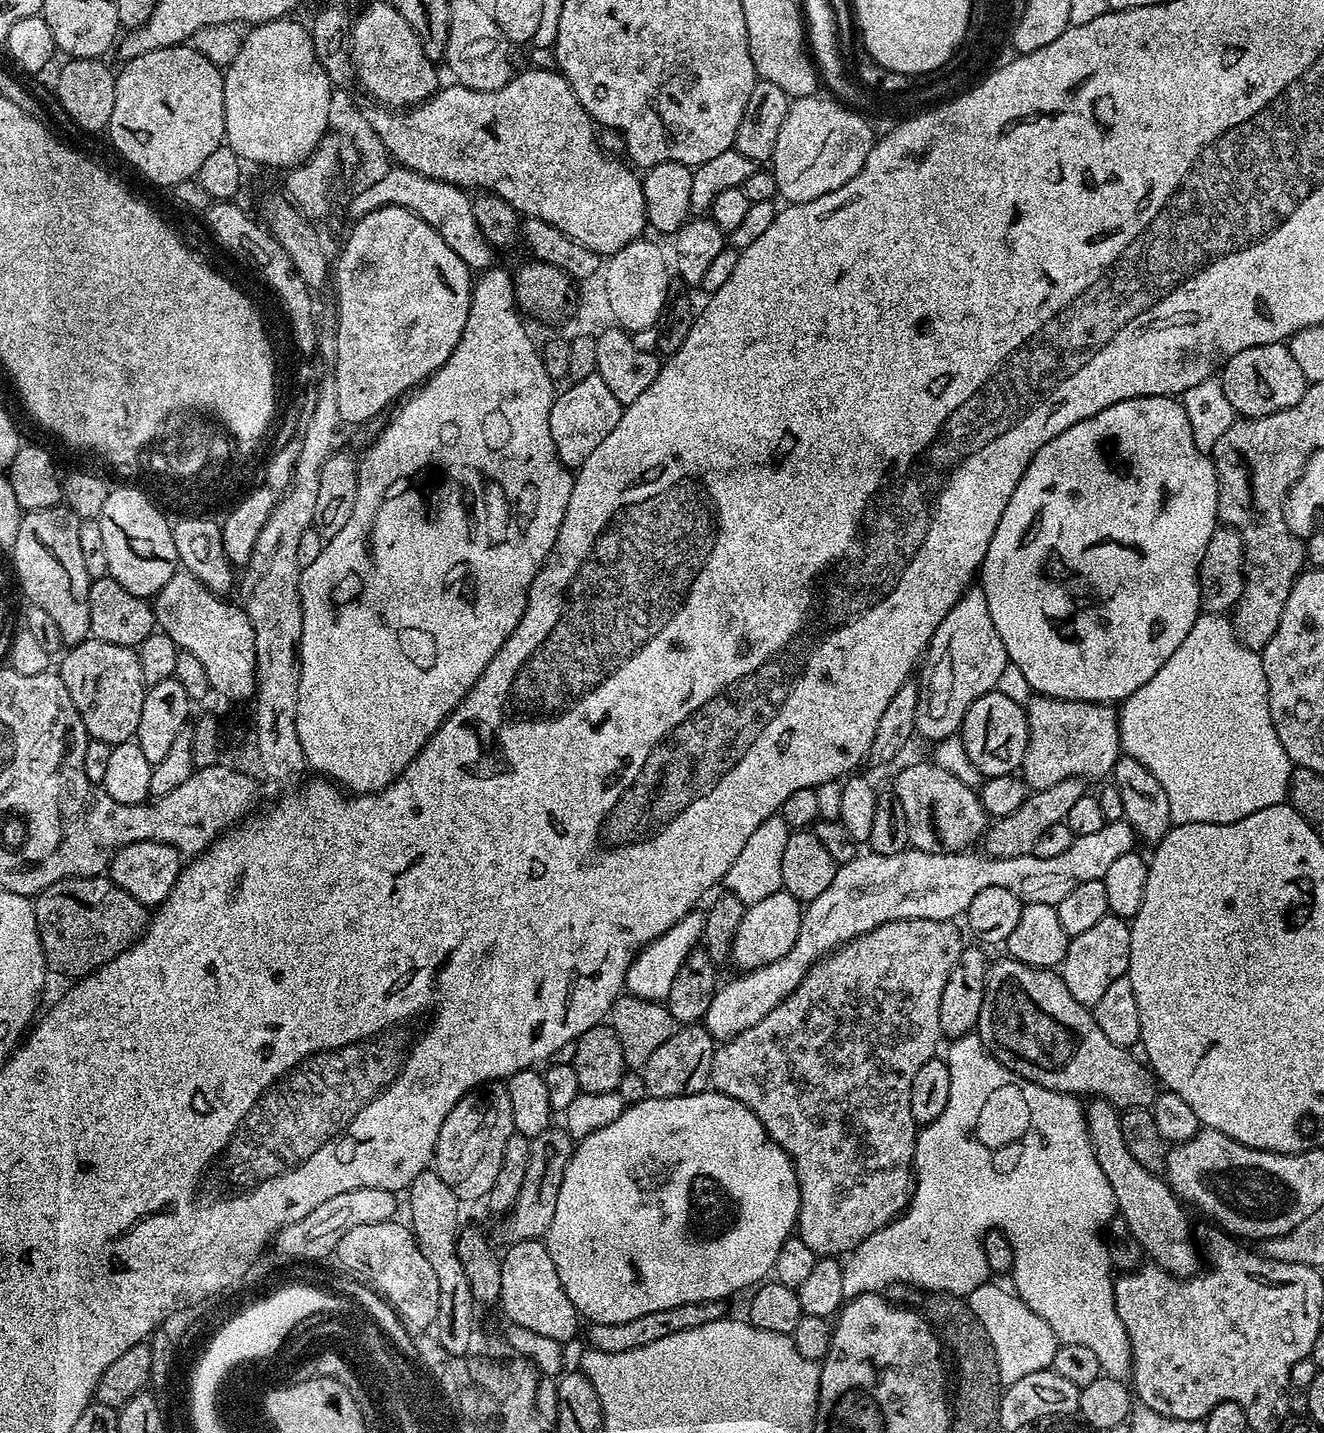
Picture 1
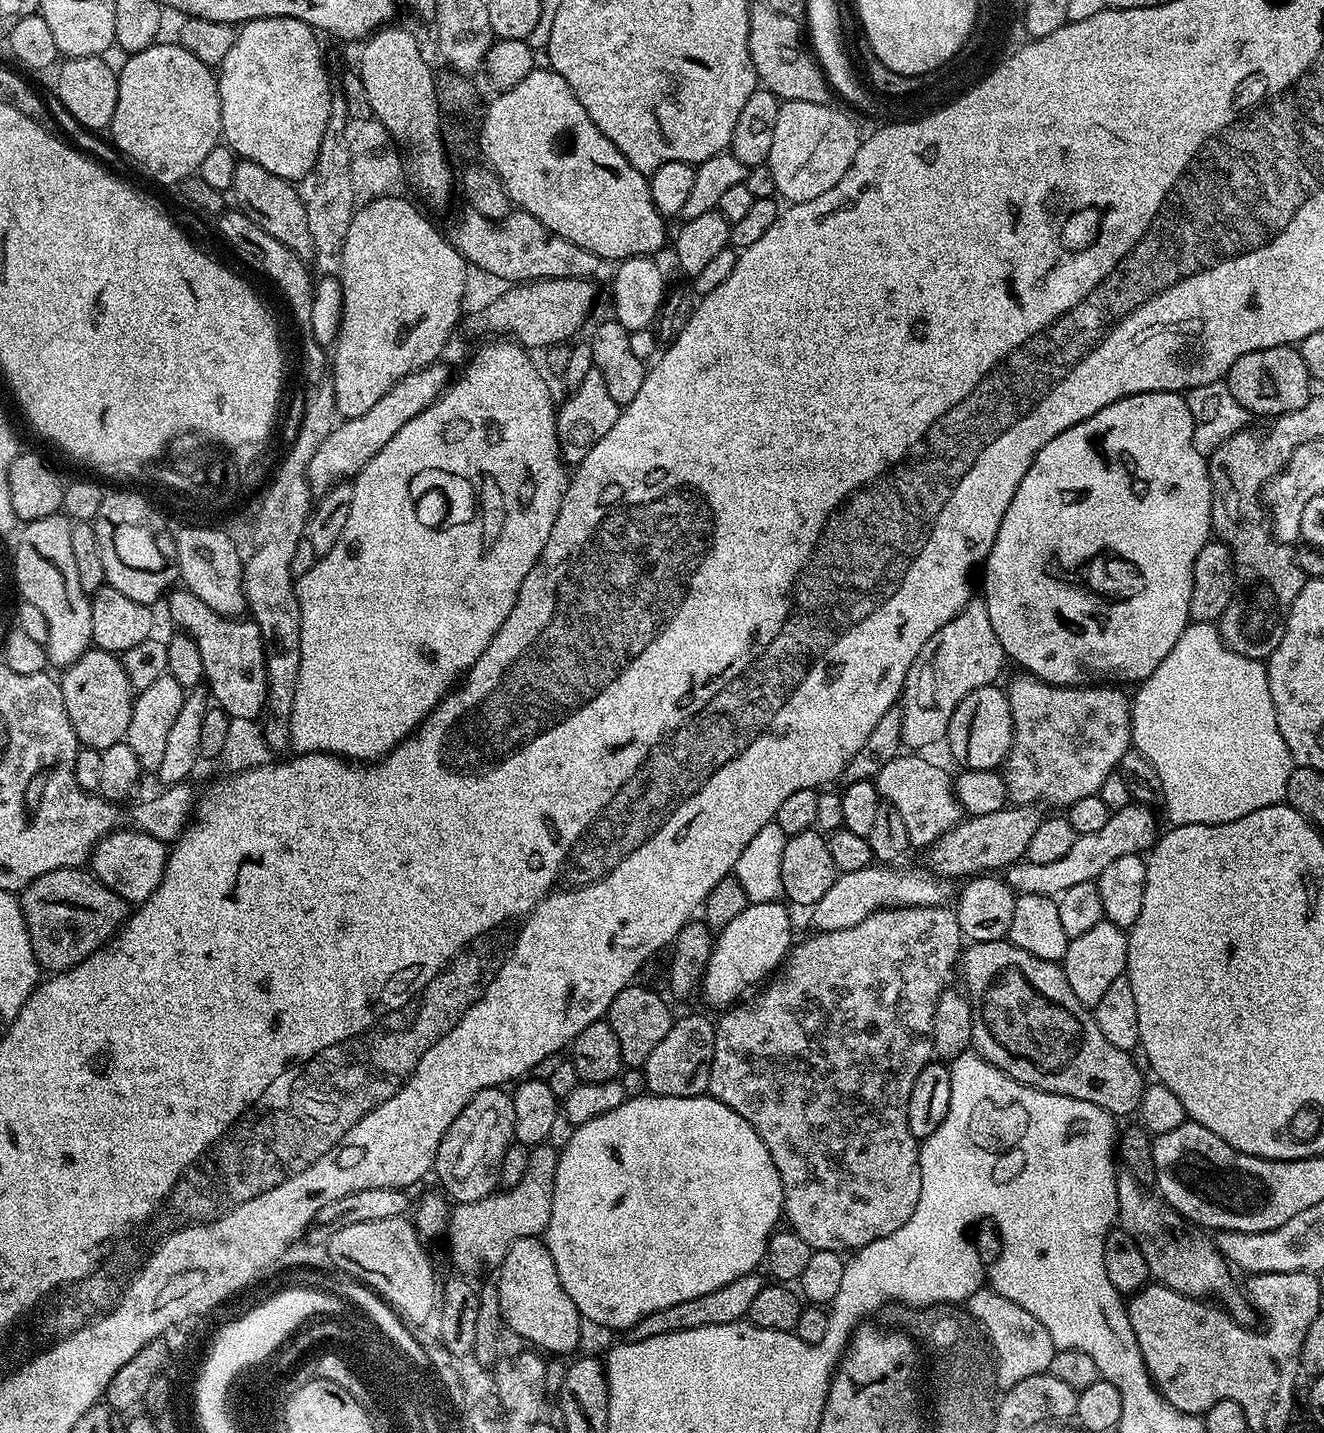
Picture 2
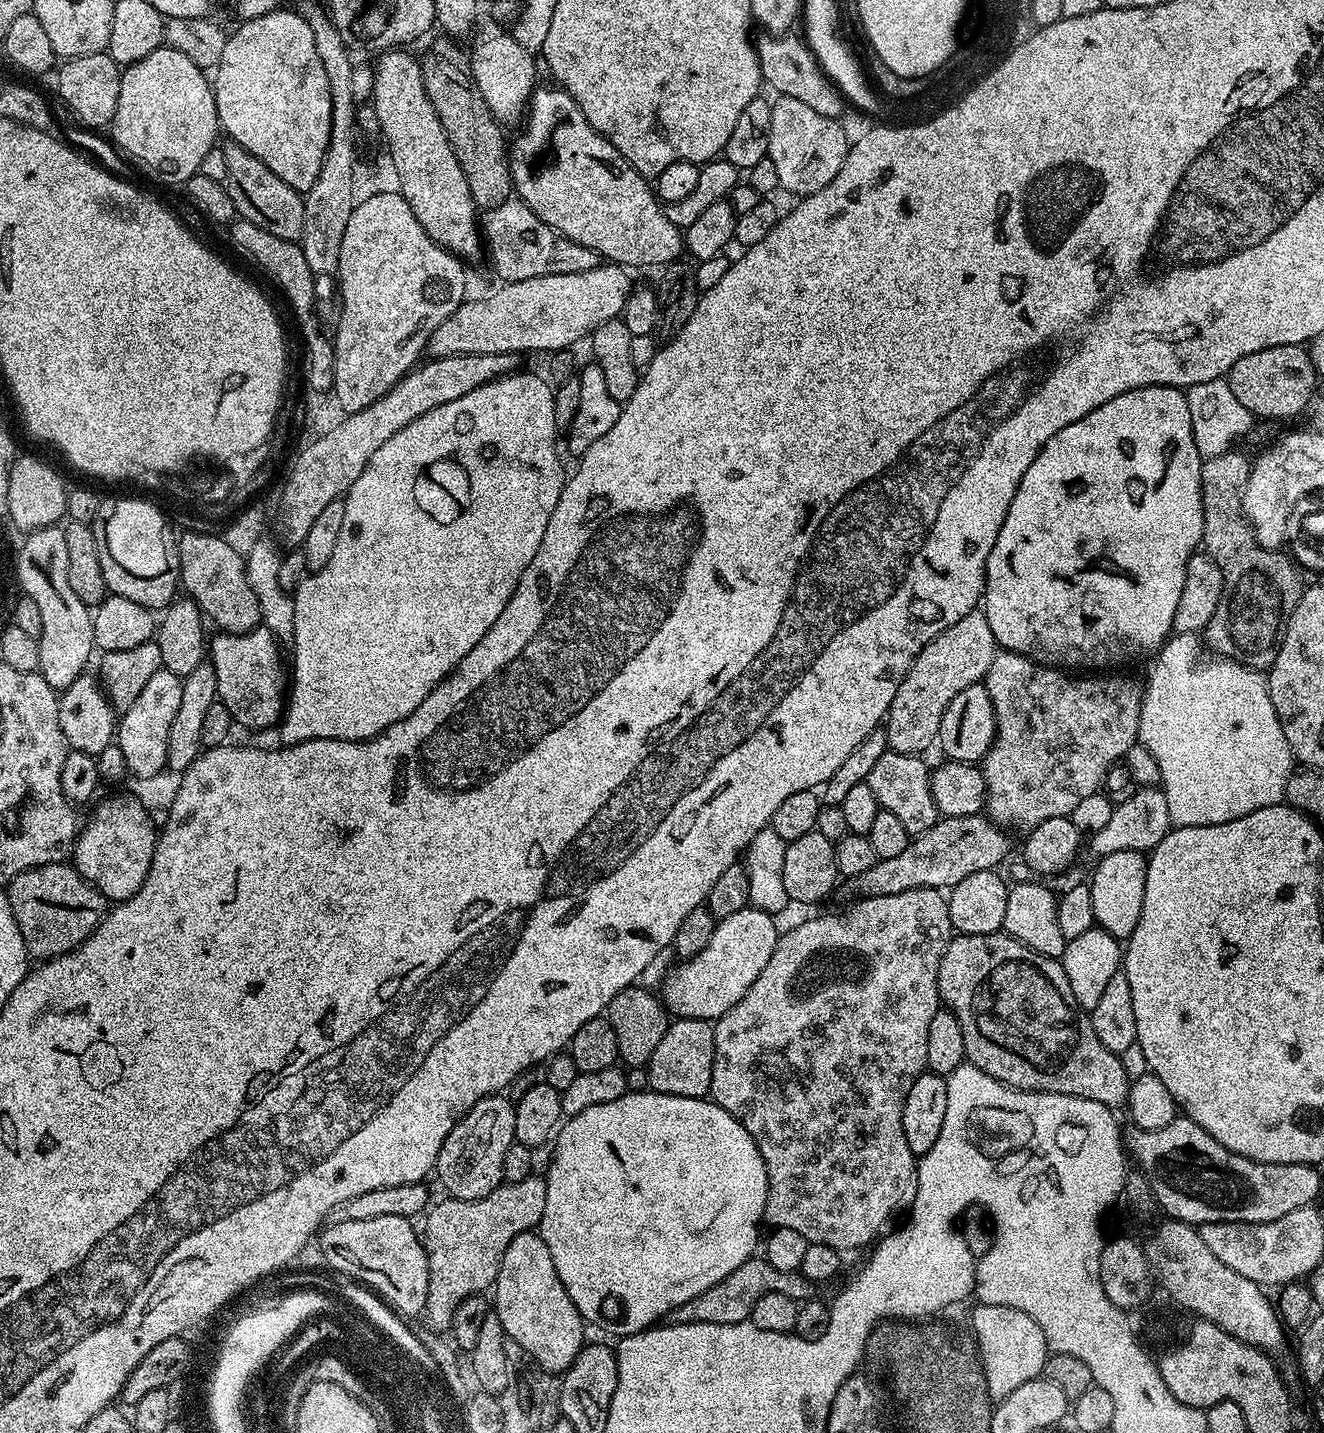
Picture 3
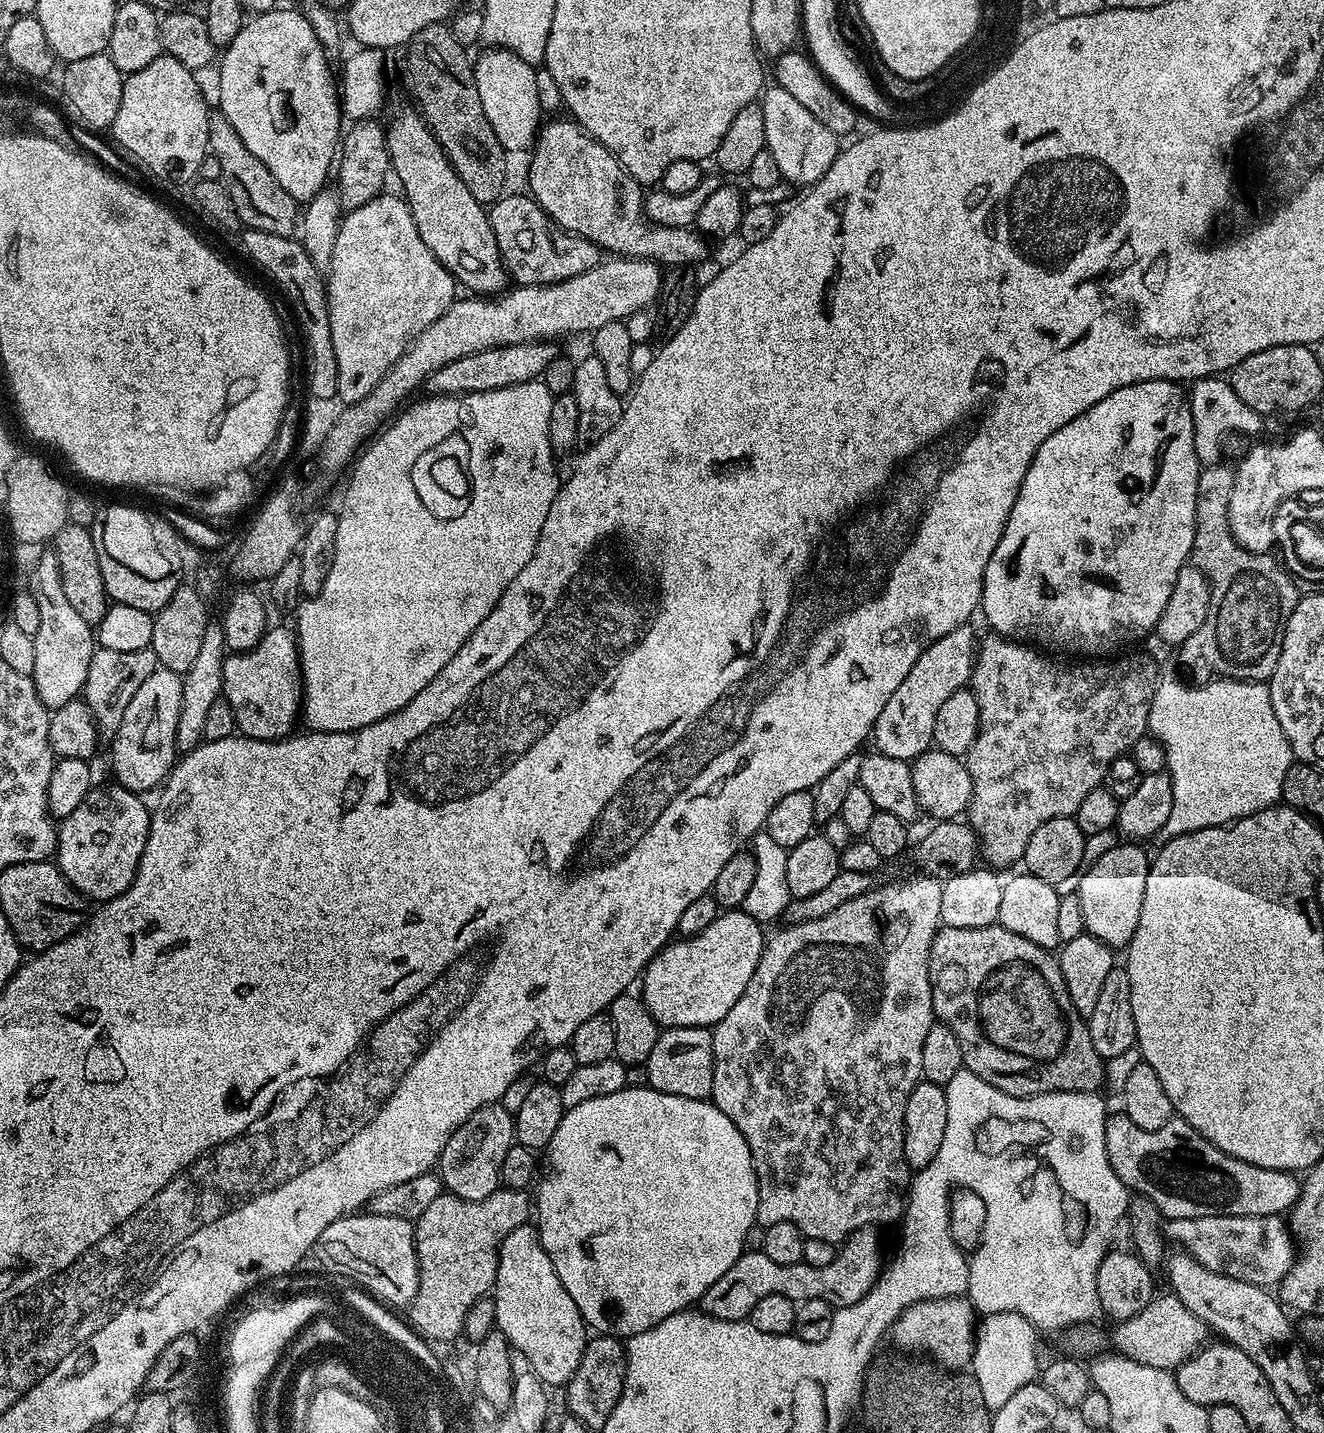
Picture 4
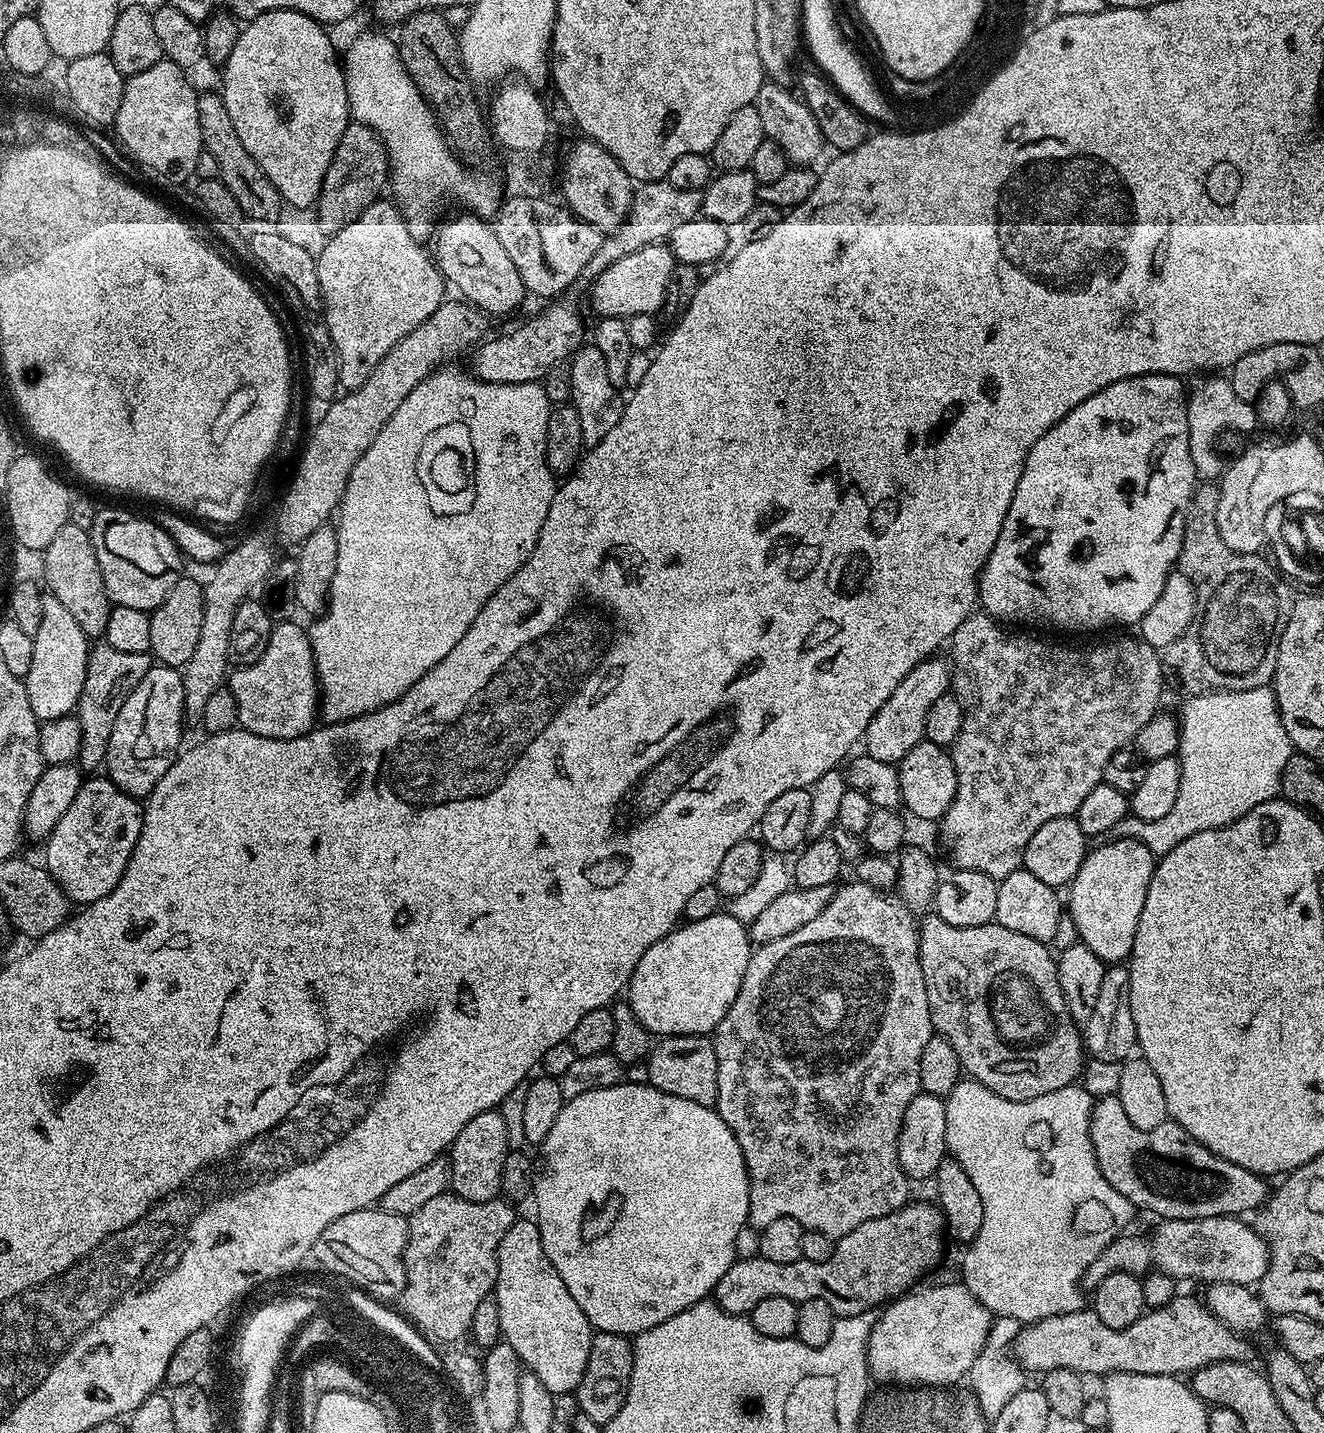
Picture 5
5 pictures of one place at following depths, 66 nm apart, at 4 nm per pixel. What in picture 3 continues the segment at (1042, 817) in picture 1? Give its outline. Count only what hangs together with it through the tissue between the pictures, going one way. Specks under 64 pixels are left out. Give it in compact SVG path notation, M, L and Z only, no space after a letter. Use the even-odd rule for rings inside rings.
M987 815L978 816L945 816L937 819L930 830L926 830L921 836L913 836L909 839L906 850L898 854L895 858L877 860L870 870L862 870L851 877L848 888L852 892L857 892L857 897L878 895L902 894L911 888L939 888L950 890L962 882L962 878L970 878L970 874L979 872L990 872L999 869L1000 863L1008 856L1008 836L1009 833L1000 825L992 823Z

